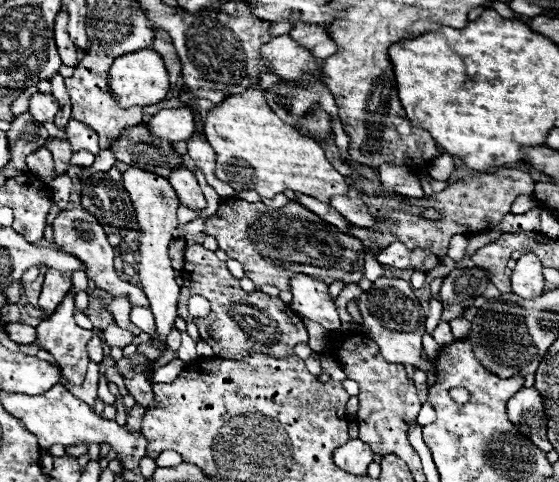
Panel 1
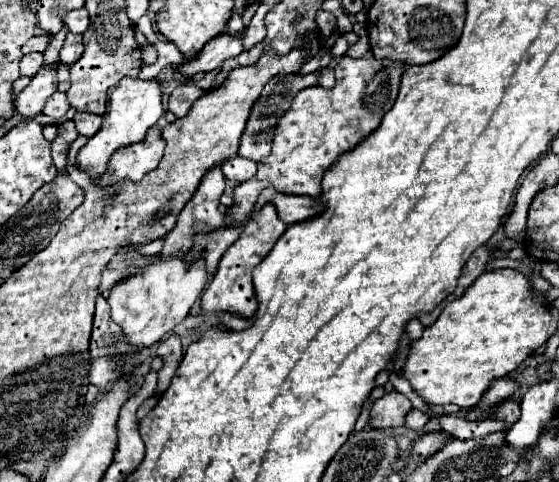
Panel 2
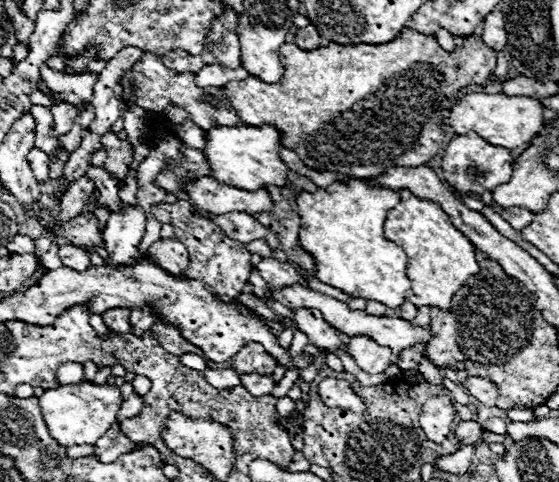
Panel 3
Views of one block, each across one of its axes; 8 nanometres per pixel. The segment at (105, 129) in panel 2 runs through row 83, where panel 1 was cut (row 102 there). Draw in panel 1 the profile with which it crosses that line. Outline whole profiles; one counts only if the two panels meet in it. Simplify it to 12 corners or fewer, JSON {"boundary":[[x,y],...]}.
{"boundary":[[156,50],[126,54],[110,68],[122,108],[162,102],[170,88]]}

